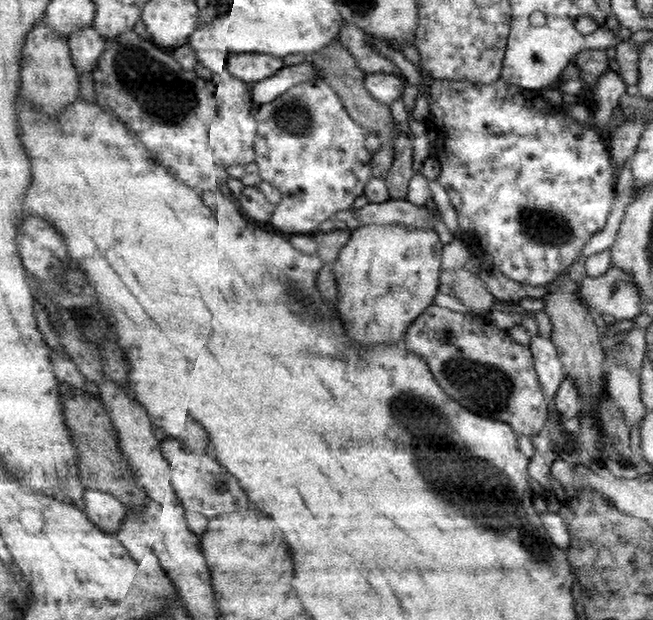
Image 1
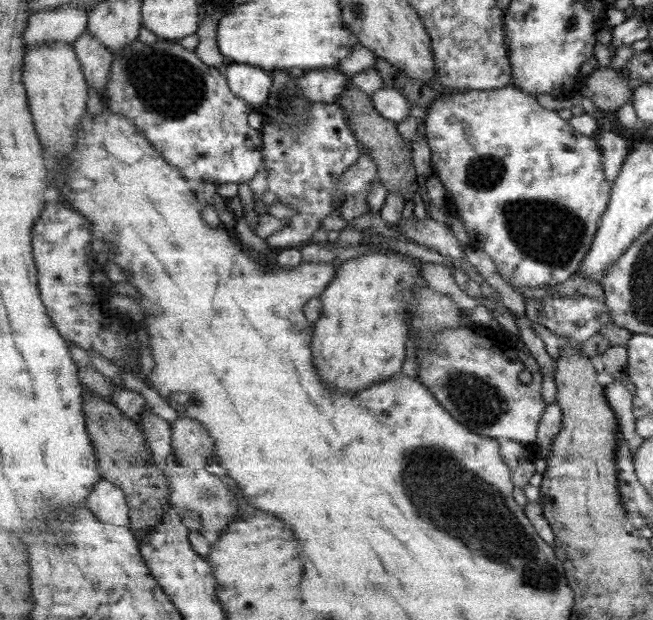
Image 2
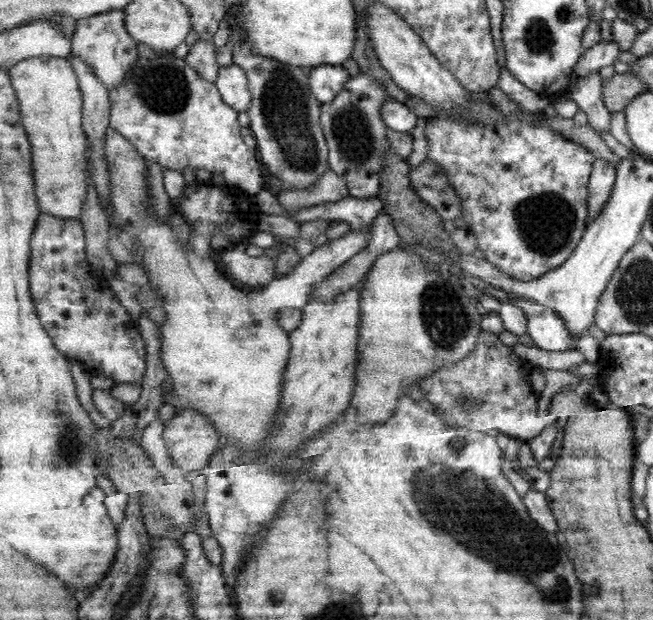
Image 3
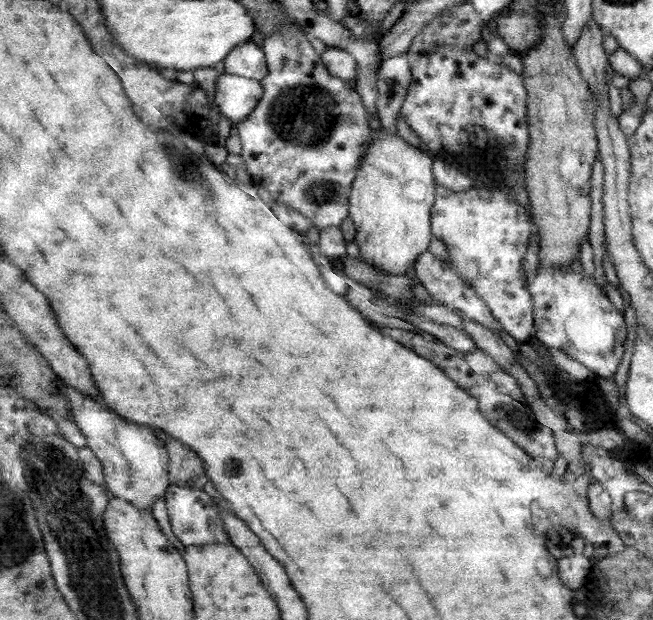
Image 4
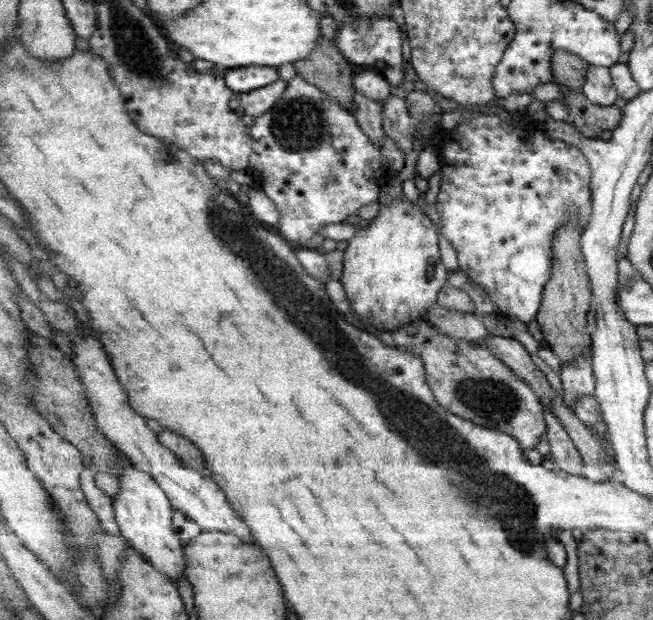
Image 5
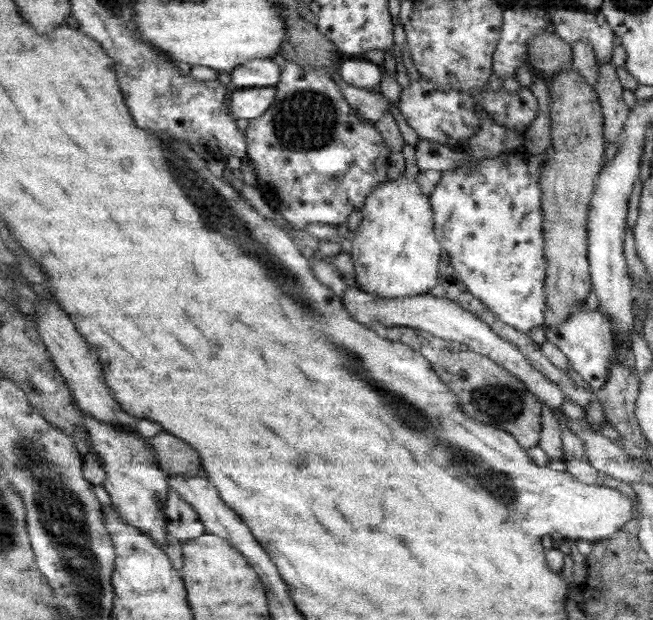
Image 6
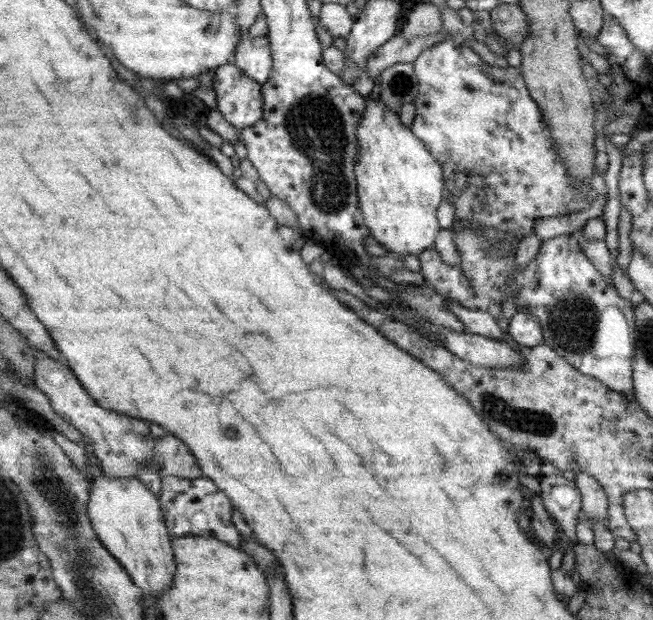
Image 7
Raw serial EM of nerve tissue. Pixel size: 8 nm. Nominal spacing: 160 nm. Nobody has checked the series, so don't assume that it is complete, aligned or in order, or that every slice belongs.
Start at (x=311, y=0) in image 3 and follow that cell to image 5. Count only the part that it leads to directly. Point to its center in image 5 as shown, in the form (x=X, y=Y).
(x=263, y=27)

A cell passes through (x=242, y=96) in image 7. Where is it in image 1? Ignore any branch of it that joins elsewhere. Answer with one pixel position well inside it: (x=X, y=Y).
(x=265, y=93)

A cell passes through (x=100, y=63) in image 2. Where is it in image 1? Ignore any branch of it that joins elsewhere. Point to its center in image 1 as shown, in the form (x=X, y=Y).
(x=87, y=46)

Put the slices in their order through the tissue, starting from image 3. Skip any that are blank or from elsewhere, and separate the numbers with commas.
3, 2, 1, 5, 6, 4, 7

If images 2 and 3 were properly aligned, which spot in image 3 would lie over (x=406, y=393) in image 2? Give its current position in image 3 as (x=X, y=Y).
(x=396, y=395)

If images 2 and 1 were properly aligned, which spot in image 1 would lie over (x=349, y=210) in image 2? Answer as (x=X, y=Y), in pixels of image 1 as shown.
(x=351, y=197)

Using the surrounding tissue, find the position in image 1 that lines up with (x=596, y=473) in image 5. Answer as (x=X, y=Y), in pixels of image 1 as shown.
(x=598, y=460)

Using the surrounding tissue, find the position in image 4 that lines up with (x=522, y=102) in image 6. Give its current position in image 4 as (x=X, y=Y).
(x=514, y=96)

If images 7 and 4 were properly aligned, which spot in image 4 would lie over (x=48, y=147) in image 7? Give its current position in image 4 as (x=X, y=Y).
(x=56, y=153)

